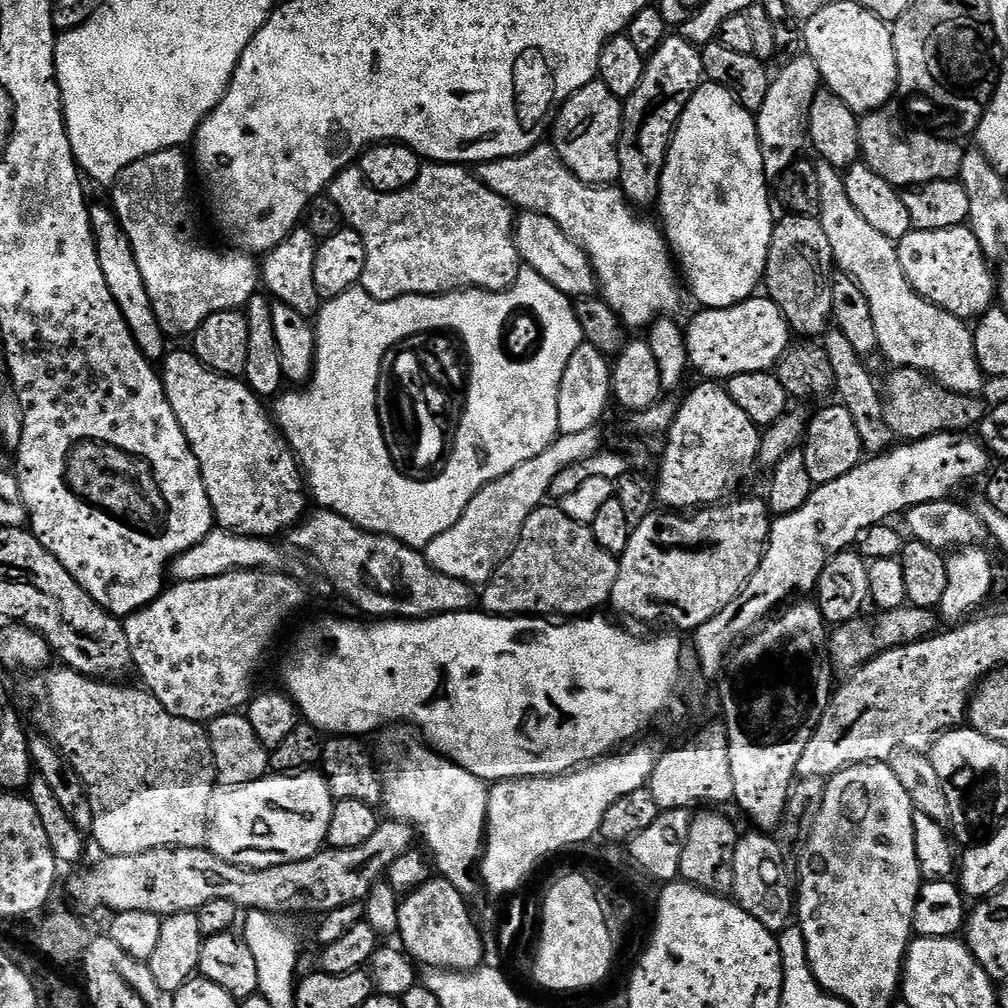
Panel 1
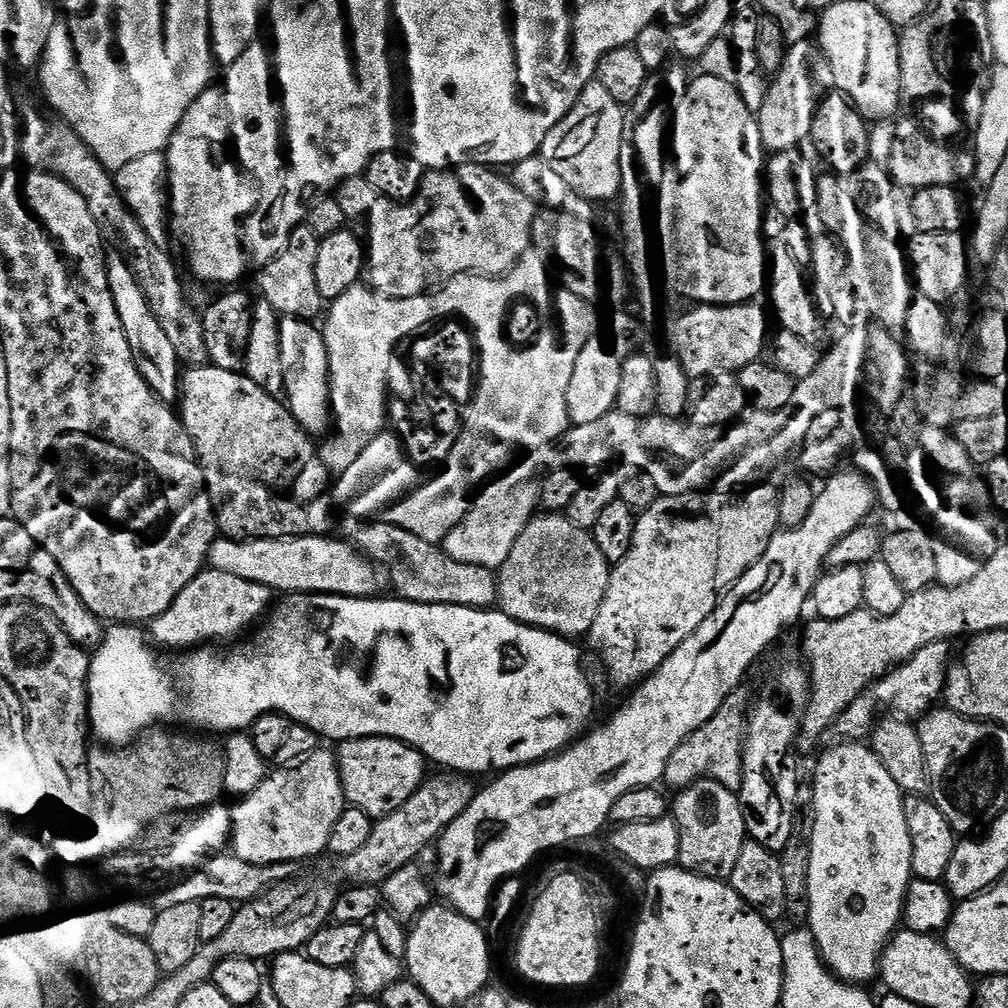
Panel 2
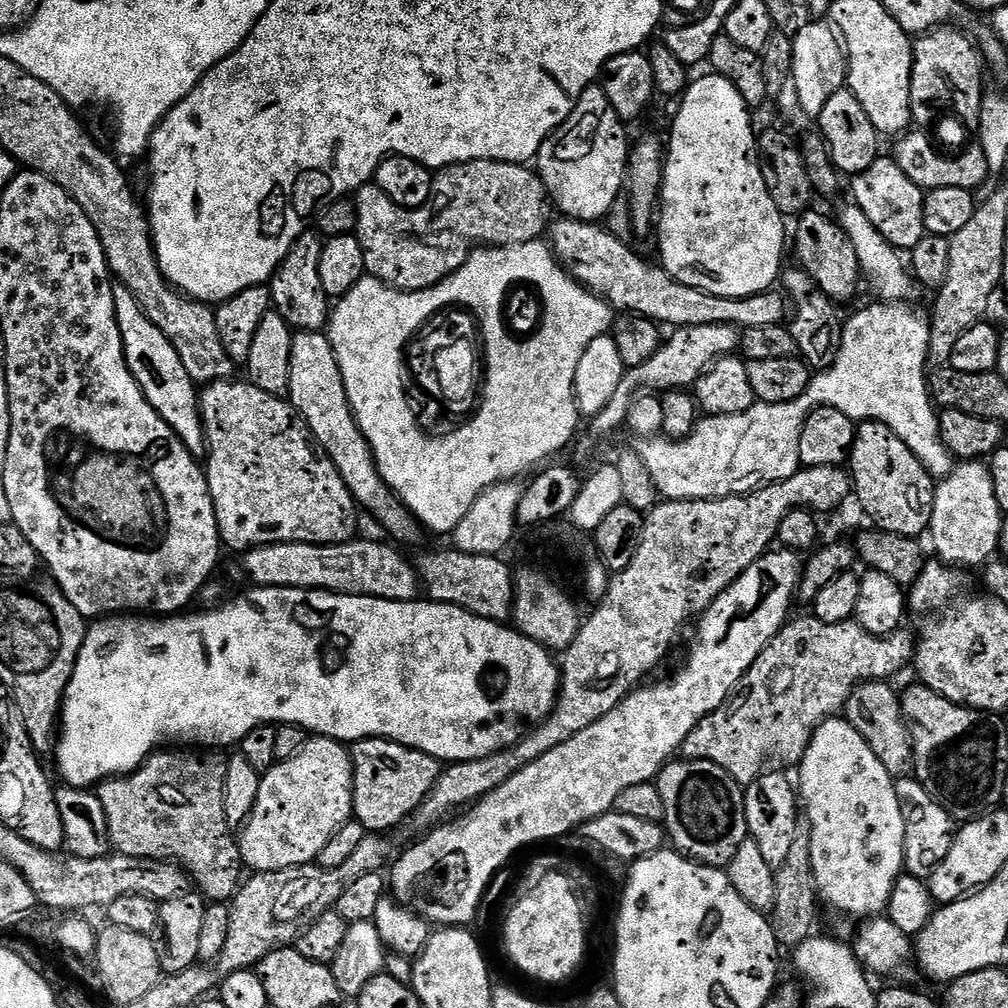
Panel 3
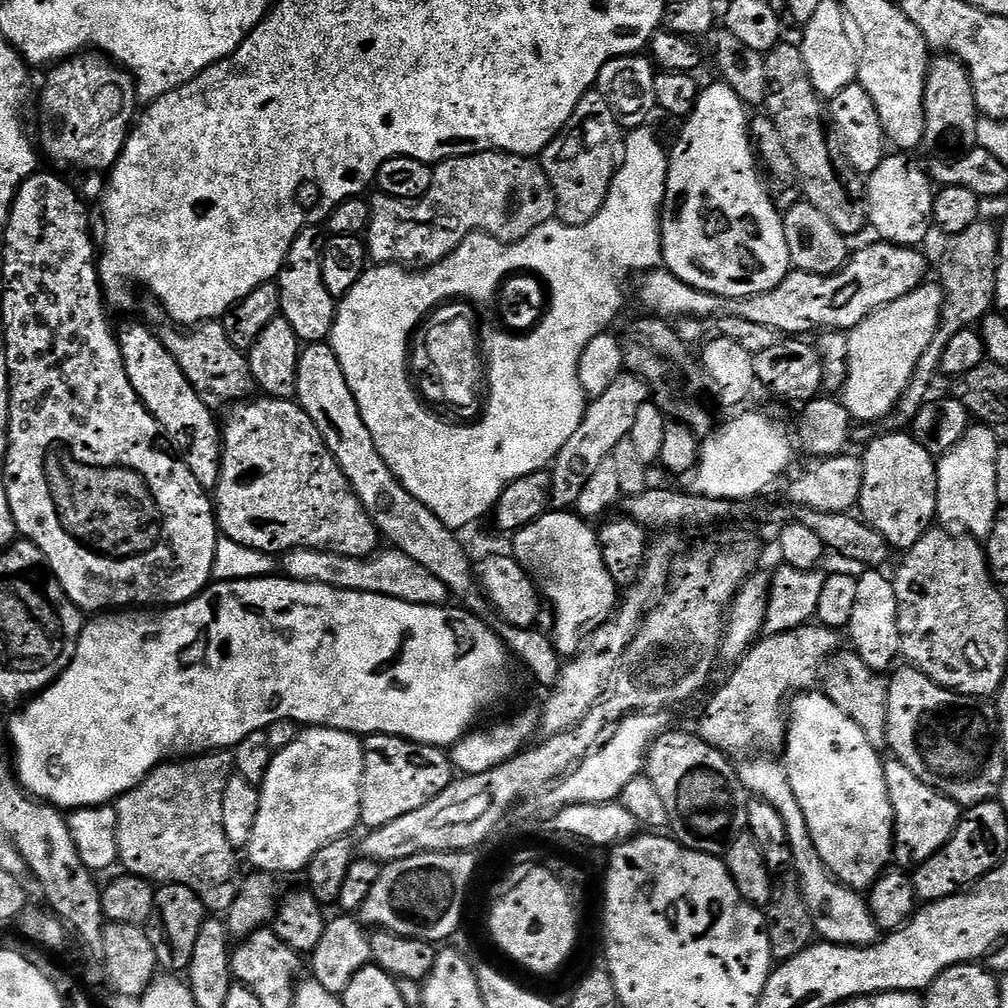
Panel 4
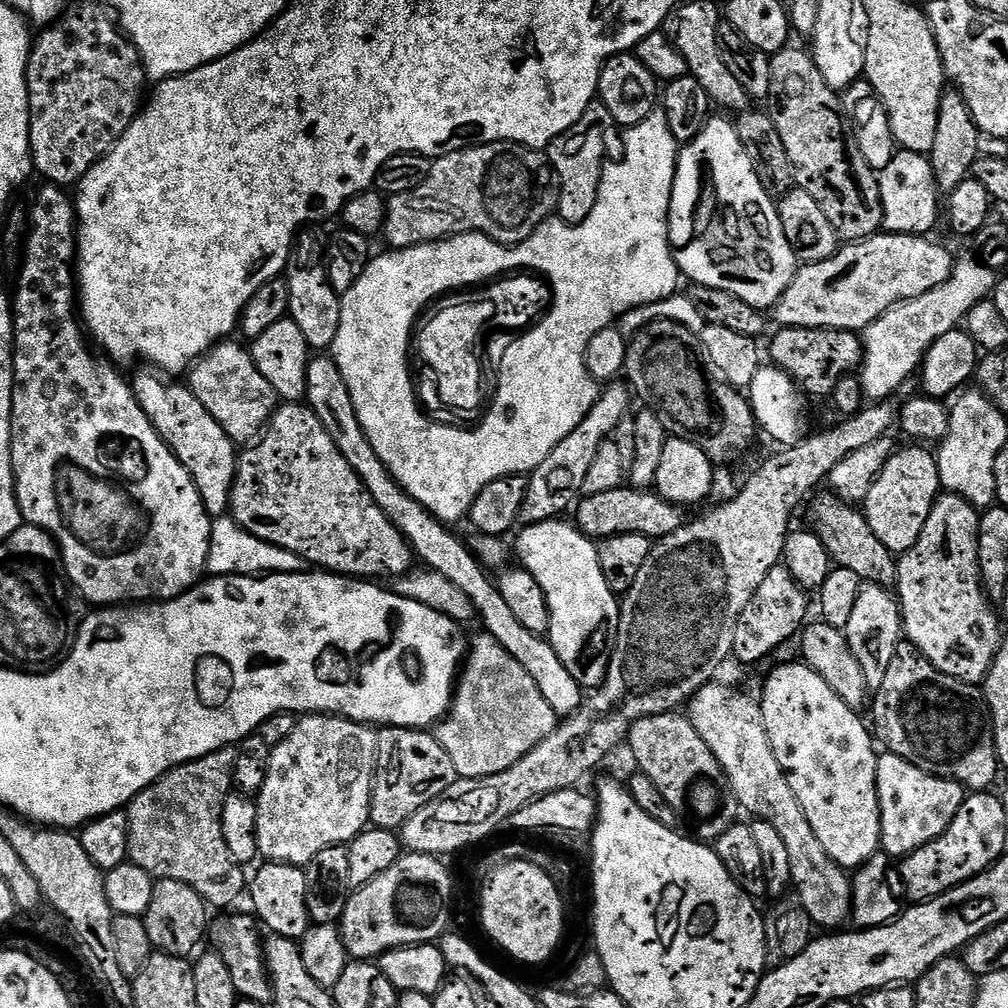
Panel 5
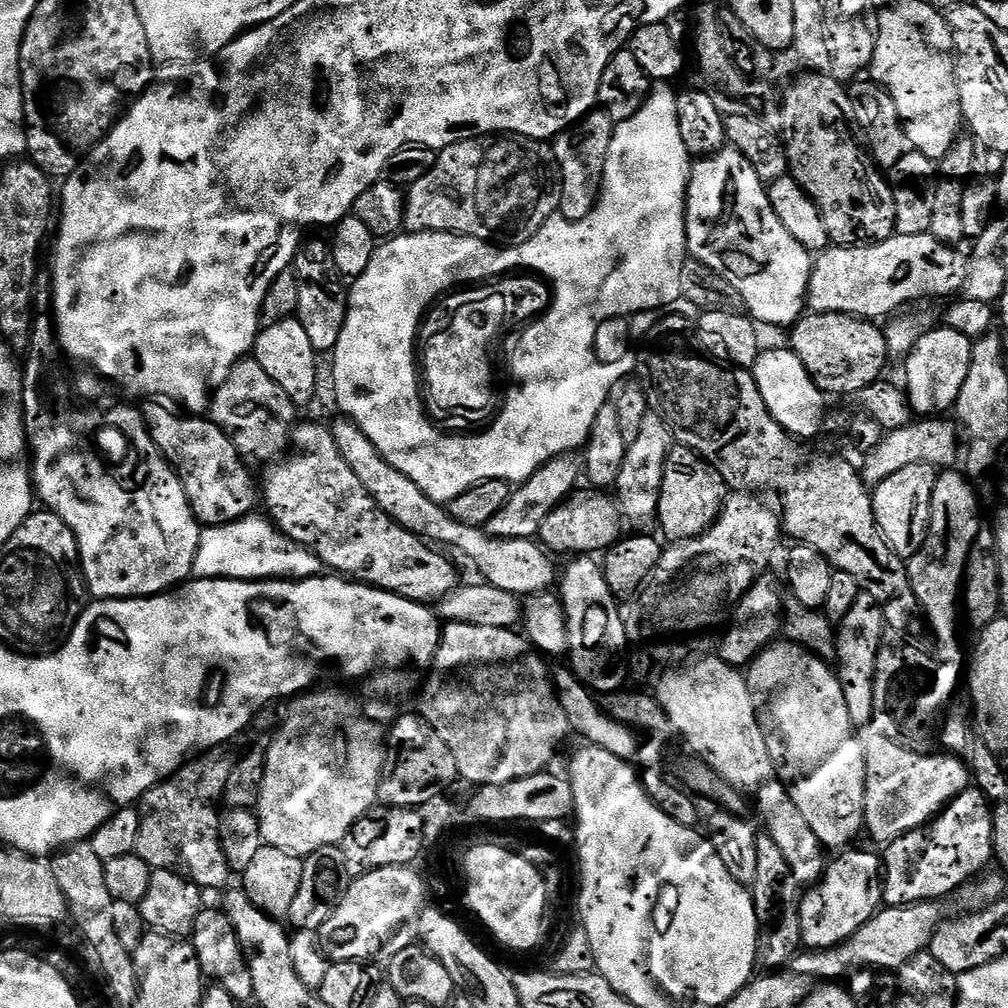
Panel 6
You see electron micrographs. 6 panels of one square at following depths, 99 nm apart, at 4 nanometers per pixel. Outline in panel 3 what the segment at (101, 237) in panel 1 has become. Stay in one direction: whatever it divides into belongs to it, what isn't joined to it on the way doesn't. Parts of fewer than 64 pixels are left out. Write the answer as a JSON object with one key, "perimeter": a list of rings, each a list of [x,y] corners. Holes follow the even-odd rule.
{"perimeter":[[[119,286],[113,287],[114,306],[116,307],[116,321],[118,330],[122,334],[124,357],[128,363],[130,374],[134,374],[134,382],[142,390],[146,402],[154,406],[156,413],[174,430],[174,434],[193,456],[200,458],[205,455],[206,441],[204,438],[204,424],[200,421],[200,397],[196,381],[186,374],[186,366],[182,366],[182,358],[178,358],[178,350],[170,346],[170,338],[146,318],[142,306],[130,294],[130,290]]]}

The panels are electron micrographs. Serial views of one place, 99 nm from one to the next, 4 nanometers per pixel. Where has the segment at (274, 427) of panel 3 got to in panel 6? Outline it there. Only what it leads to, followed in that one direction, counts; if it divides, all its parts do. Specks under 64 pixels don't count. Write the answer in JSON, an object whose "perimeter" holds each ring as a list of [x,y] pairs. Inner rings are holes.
{"perimeter":[[[297,423],[290,440],[300,453],[273,463],[269,467],[273,468],[264,476],[264,484],[262,480],[262,504],[263,507],[264,504],[268,507],[267,519],[271,520],[284,536],[289,536],[296,544],[310,549],[325,569],[343,574],[361,584],[381,588],[384,592],[393,592],[407,600],[439,602],[446,594],[460,587],[460,572],[440,553],[443,551],[421,540],[410,530],[398,526],[398,522],[391,520],[380,509],[378,502],[370,498],[366,486],[358,482],[358,474],[354,474],[354,470],[346,466],[346,458],[342,458],[342,450],[338,450],[334,434],[327,423]]]}

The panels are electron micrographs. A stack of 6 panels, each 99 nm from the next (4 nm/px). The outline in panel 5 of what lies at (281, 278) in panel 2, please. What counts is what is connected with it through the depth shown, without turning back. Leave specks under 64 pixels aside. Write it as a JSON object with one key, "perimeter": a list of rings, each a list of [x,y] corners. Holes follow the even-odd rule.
{"perimeter":[[[304,230],[292,241],[292,250],[288,253],[286,279],[290,286],[290,306],[288,316],[298,322],[309,349],[328,350],[338,338],[338,326],[342,322],[342,296],[330,286],[326,263],[326,244],[316,232]]]}

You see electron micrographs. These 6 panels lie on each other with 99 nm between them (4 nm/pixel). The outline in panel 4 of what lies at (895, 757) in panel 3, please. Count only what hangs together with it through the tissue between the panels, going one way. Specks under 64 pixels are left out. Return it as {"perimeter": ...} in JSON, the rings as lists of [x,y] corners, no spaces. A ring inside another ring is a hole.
{"perimeter":[[[841,650],[828,661],[822,676],[822,691],[830,698],[830,702],[834,702],[834,706],[838,706],[838,710],[842,710],[842,714],[846,714],[846,718],[857,724],[862,734],[866,734],[870,746],[880,750],[887,745],[888,680],[881,673],[870,670],[870,666],[862,662],[862,658],[855,650]]]}

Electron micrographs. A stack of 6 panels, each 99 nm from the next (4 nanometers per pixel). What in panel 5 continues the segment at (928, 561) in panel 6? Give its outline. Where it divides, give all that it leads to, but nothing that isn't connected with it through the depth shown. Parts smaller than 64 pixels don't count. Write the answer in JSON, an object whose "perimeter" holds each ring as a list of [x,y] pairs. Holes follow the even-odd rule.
{"perimeter":[[[953,492],[937,496],[930,510],[930,518],[926,518],[926,526],[922,526],[922,534],[918,534],[918,542],[914,542],[912,549],[899,557],[894,585],[895,595],[900,601],[902,632],[907,643],[915,646],[942,674],[950,674],[950,678],[977,686],[983,685],[1002,639],[1001,617],[980,583],[980,518],[981,513],[970,502],[966,502],[966,498],[956,496]]]}

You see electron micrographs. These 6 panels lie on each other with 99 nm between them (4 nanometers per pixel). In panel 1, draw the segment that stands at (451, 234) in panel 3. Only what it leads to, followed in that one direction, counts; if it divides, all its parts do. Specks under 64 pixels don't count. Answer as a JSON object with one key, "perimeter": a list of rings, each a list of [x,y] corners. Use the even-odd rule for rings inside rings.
{"perimeter":[[[428,162],[421,167],[416,181],[409,188],[404,188],[400,192],[379,192],[376,188],[370,187],[366,178],[359,170],[359,167],[353,166],[343,168],[336,174],[332,183],[326,189],[326,195],[332,199],[334,206],[344,215],[344,222],[347,227],[354,229],[362,238],[366,246],[366,266],[359,282],[359,287],[364,289],[370,298],[390,302],[403,296],[438,296],[445,292],[458,292],[466,288],[481,288],[484,292],[506,292],[518,278],[522,271],[522,261],[518,250],[516,249],[516,237],[514,235],[514,208],[508,201],[504,200],[494,190],[487,188],[480,181],[479,175],[472,176],[467,167],[458,164],[441,164],[439,162]]]}

